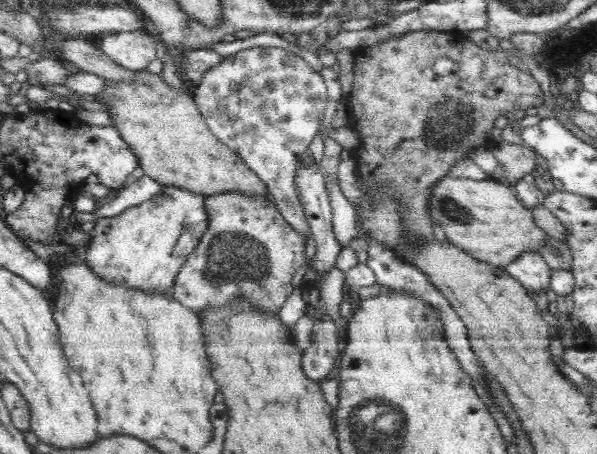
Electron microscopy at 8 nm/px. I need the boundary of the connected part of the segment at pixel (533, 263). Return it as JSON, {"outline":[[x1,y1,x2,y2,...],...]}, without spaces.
{"outline":[[524,253,514,262,507,263,503,269,518,279,528,293,545,293,546,287,549,286,552,269,539,253]]}

